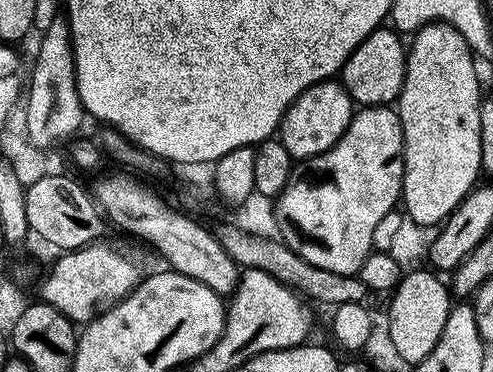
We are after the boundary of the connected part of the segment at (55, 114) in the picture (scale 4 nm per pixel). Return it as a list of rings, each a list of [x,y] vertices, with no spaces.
[[[68,20],[53,21],[45,38],[41,41],[41,50],[37,53],[37,66],[33,69],[33,86],[28,86],[29,110],[25,113],[23,124],[26,127],[30,142],[41,150],[52,150],[60,141],[68,142],[81,132],[81,124],[87,121],[85,109],[79,99],[77,72],[73,40]]]

